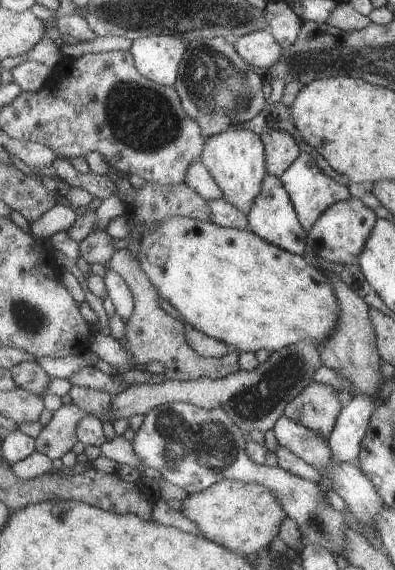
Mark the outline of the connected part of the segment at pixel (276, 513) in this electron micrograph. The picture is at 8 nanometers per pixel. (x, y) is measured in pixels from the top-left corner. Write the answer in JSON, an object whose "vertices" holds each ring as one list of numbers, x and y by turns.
{"vertices":[[223,480,208,486,198,493,191,493,181,500,179,510,187,520,191,520,204,539,224,546,234,553,255,554,265,549,275,538,286,514,273,494,258,484,243,484,238,480]]}

